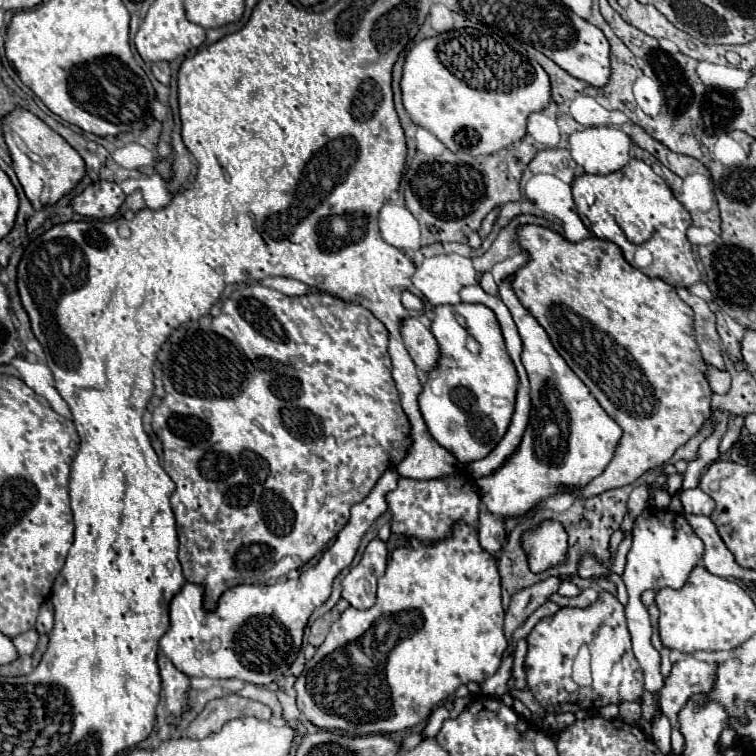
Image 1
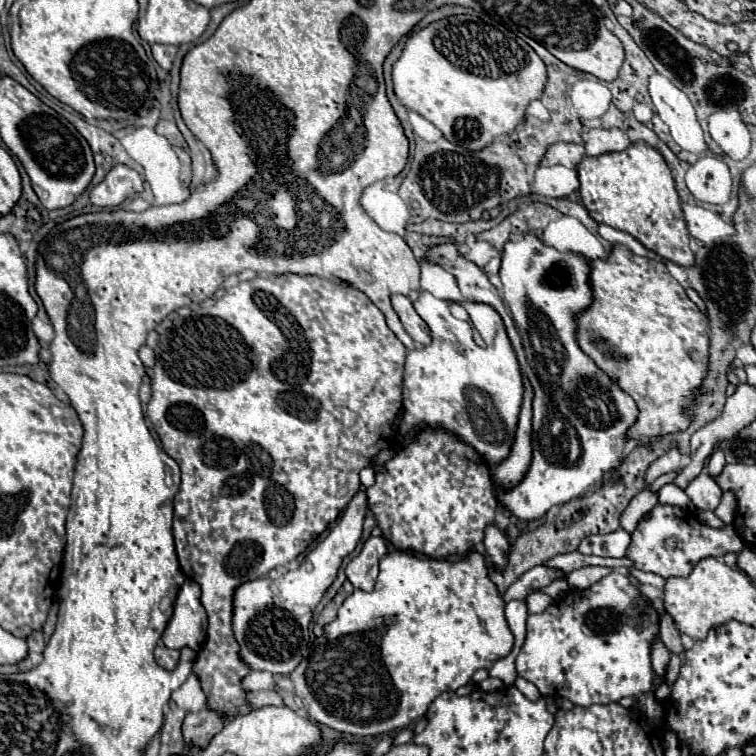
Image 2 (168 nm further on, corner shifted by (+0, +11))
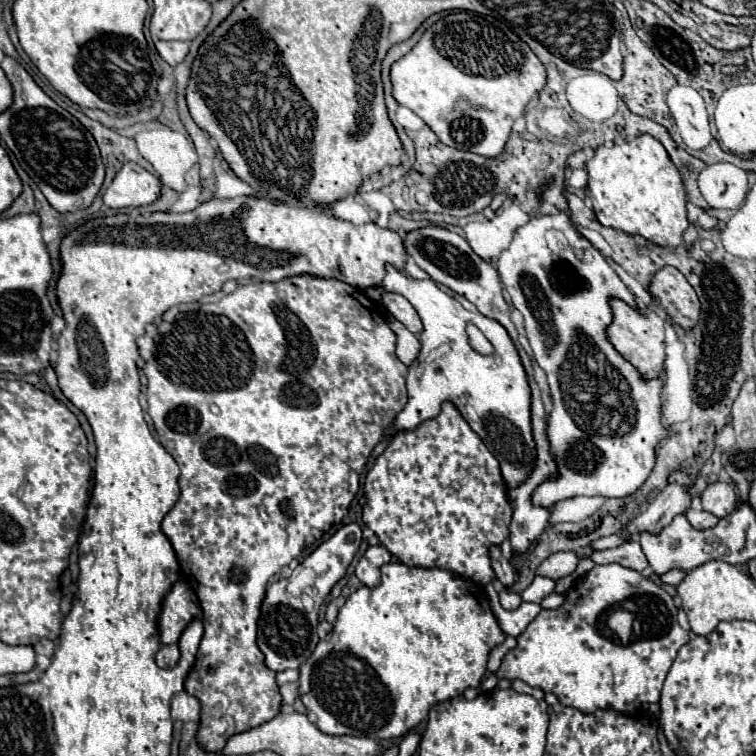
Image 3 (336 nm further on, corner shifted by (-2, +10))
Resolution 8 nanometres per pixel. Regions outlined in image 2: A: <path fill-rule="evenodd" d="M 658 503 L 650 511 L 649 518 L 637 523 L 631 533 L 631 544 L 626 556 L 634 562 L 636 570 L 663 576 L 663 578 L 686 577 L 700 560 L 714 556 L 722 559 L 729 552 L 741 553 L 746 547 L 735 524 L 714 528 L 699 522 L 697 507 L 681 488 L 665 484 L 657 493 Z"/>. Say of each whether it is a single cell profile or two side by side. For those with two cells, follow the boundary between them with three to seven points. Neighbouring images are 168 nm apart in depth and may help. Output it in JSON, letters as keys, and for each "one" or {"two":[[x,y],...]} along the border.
{"A":{"two":[[657,503],[677,505],[695,513]]}}

